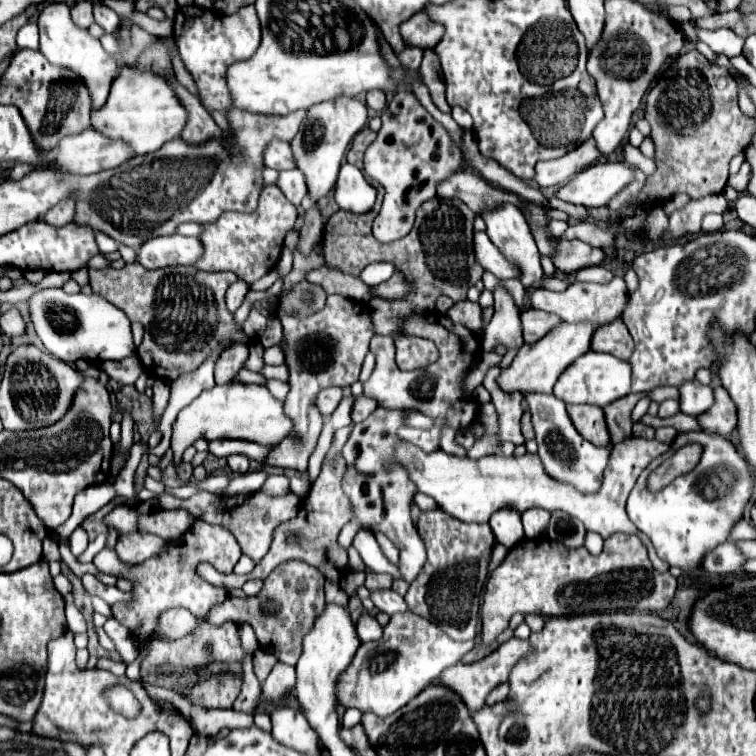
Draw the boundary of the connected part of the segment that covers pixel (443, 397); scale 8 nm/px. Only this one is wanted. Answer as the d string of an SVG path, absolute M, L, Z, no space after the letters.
M438 312L406 318L400 334L402 336L414 334L420 338L434 340L440 350L440 358L422 370L404 372L394 362L394 352L396 352L394 340L396 340L398 332L390 334L390 336L374 336L370 342L370 352L374 352L374 356L376 356L376 366L370 374L370 378L364 382L364 392L368 396L376 398L382 408L412 408L412 410L418 410L426 416L432 416L436 420L436 426L432 430L420 432L414 428L404 428L402 440L416 444L424 452L434 452L440 448L442 424L448 424L454 430L462 430L462 428L468 428L476 420L478 404L472 400L462 400L464 398L462 380L464 380L466 372L470 370L470 366L476 362L480 346L478 346L476 336L468 328L462 328L458 324L450 324L450 318L444 314L438 314Z

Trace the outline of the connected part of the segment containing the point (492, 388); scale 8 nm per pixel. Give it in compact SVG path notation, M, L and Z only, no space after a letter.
M500 364L490 366L490 370L486 372L484 378L484 388L490 392L492 396L492 404L498 410L498 422L500 422L500 444L502 442L514 442L514 444L524 444L526 438L520 432L520 416L522 416L522 396L508 396L504 394L498 384L496 384L496 376L500 374Z

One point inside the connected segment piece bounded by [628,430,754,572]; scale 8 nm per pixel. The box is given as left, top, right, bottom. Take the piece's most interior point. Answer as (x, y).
(693, 514)

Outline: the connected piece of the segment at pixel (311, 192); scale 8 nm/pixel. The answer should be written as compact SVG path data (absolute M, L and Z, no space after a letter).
M340 96L338 100L314 104L314 108L308 110L298 134L294 136L290 144L292 144L292 152L296 158L296 166L306 176L308 196L312 202L326 198L326 194L334 188L340 162L344 154L348 152L352 138L366 126L366 122L368 122L366 106L360 100L348 98L348 96Z

